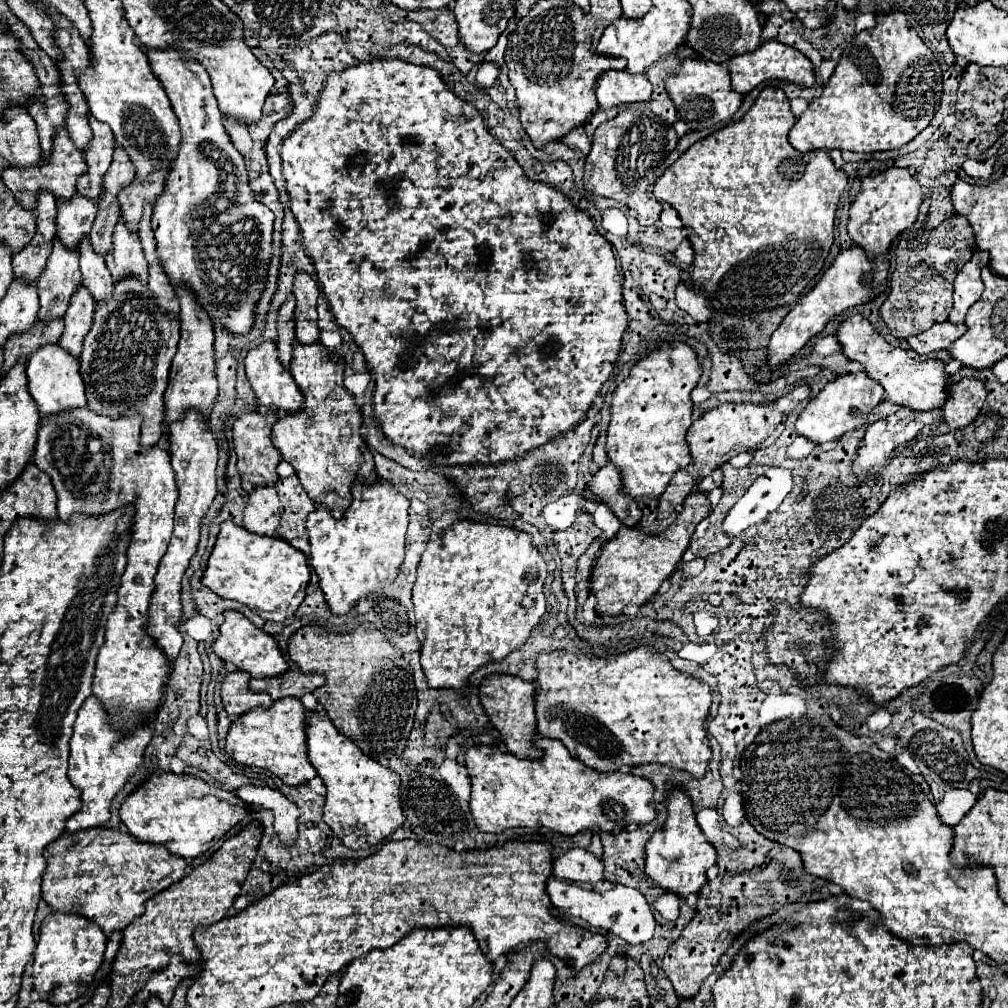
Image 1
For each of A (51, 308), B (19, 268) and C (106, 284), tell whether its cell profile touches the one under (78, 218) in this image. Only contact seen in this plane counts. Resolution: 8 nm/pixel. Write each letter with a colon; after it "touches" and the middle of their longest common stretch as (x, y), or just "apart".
A: touches (64, 245)
B: touches (56, 219)
C: touches (80, 242)

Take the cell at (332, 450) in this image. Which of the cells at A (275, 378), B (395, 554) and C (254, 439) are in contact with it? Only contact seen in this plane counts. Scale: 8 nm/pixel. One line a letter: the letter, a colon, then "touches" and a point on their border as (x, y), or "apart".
A: touches (300, 392)
B: touches (351, 499)
C: touches (272, 441)

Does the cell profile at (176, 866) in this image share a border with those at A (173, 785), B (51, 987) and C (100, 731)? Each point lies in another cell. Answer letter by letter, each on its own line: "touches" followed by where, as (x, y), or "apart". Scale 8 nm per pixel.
A: touches (157, 844)
B: touches (83, 916)
C: touches (83, 829)

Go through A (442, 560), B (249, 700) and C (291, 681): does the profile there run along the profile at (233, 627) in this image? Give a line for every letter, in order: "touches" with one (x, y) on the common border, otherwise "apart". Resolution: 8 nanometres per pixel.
A: apart
B: touches (246, 672)
C: touches (271, 676)

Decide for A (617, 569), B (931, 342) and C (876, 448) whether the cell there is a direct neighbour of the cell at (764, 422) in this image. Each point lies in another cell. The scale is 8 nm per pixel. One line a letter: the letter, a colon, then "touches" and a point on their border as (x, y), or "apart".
A: touches (684, 501)
B: apart
C: apart

